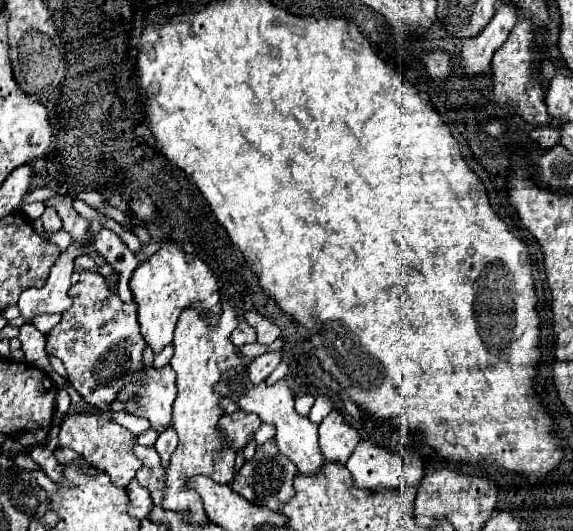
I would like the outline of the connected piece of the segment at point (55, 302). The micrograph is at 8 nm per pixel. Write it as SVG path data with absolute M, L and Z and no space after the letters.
M72 243L68 251L62 253L58 261L52 265L44 287L40 289L28 287L26 291L22 291L18 309L20 309L20 317L26 323L32 323L36 315L64 313L72 305L68 289L70 289L70 273L74 271L74 257L78 255L84 255L82 243Z

